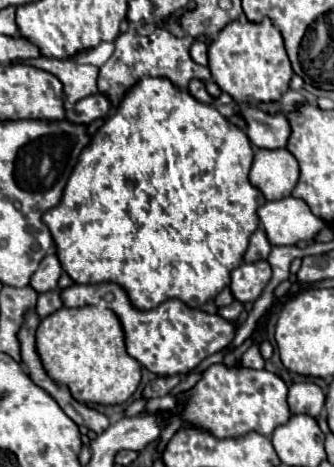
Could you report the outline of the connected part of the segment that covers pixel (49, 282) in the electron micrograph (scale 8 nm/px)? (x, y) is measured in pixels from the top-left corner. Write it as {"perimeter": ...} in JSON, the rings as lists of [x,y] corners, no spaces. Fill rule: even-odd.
{"perimeter":[[[46,255],[44,261],[40,263],[38,271],[32,275],[32,281],[30,285],[38,291],[38,293],[46,293],[46,291],[52,291],[58,287],[58,279],[60,275],[64,273],[62,265],[60,265],[60,259],[56,255]]]}

